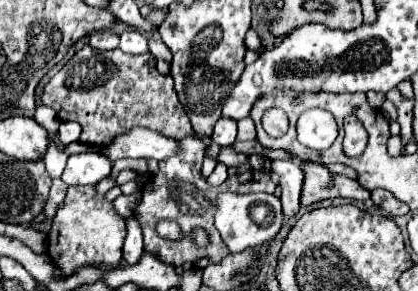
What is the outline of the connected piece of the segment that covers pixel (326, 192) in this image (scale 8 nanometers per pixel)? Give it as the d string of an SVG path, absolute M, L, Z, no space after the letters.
M319 163L303 165L301 205L313 205L323 199L335 199L335 197L365 201L371 195L355 179L349 179L349 177L337 175L337 173L329 173Z

